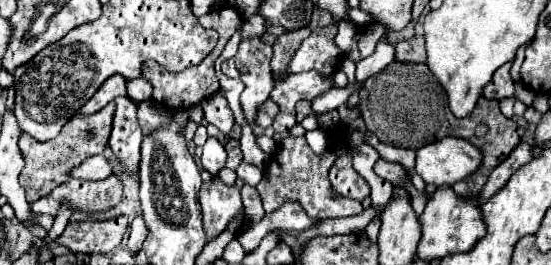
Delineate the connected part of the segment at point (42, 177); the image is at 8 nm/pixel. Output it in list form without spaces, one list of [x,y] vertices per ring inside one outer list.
[[[115,102],[107,104],[103,110],[99,110],[97,114],[91,114],[91,116],[77,114],[75,118],[71,118],[67,122],[67,126],[63,126],[63,130],[59,132],[57,138],[47,140],[47,142],[37,142],[29,134],[21,134],[19,148],[21,148],[21,154],[25,158],[25,166],[21,170],[19,182],[25,188],[29,202],[35,202],[35,200],[47,196],[55,186],[69,180],[69,170],[73,166],[79,166],[85,160],[81,154],[81,146],[107,146],[109,128],[113,122],[113,112],[115,112]]]

